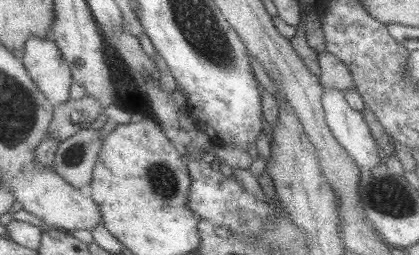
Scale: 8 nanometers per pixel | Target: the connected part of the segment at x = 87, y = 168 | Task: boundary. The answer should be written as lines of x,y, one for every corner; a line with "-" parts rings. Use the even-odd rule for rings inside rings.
80,130
62,141
54,155
54,172
74,188
91,185
93,168
102,149
100,130

